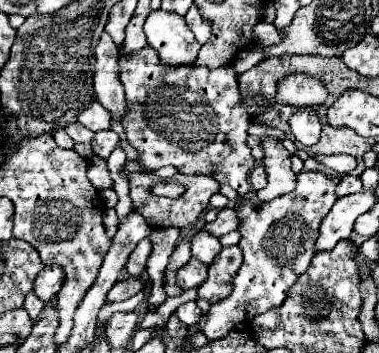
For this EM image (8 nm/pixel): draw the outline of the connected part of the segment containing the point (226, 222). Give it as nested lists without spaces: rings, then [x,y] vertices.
[[[225,207],[225,209],[221,209],[219,211],[219,215],[217,215],[217,219],[213,221],[213,223],[207,223],[203,229],[211,229],[211,233],[215,233],[217,237],[221,237],[221,235],[227,235],[227,233],[231,233],[231,231],[235,231],[239,225],[239,217],[235,215],[237,211],[235,209],[231,209],[231,207]]]

